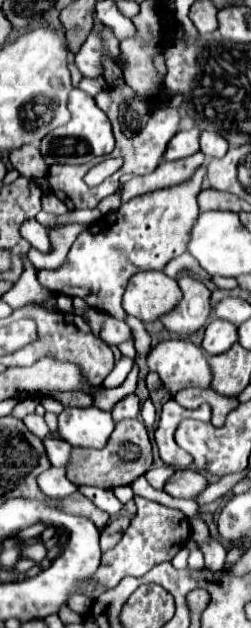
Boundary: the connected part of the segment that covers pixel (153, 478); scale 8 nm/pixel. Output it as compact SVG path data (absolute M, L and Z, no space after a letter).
M172 466L152 468L152 470L148 470L148 472L146 472L146 480L150 482L150 486L152 486L152 488L156 488L156 490L164 490L164 486L166 486L168 478L170 478L174 472L176 472L176 470L174 470Z

